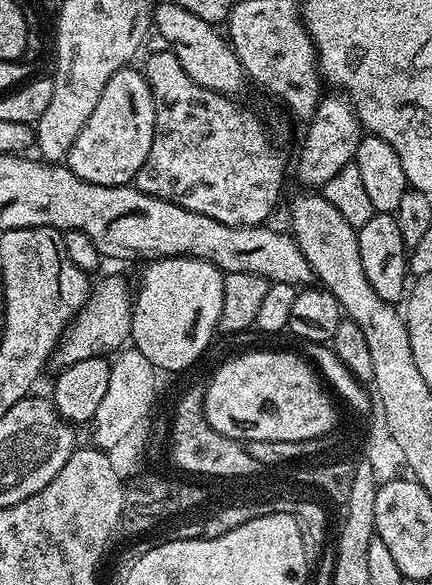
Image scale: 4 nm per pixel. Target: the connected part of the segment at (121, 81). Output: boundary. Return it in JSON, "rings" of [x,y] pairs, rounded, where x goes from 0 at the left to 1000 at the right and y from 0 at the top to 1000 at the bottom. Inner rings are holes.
{"rings":[[[292,116],[257,133],[211,205],[192,212],[192,226],[164,246],[155,282],[162,294],[194,311],[241,318],[296,318],[340,274],[363,210],[363,181],[345,140],[324,118]]]}

